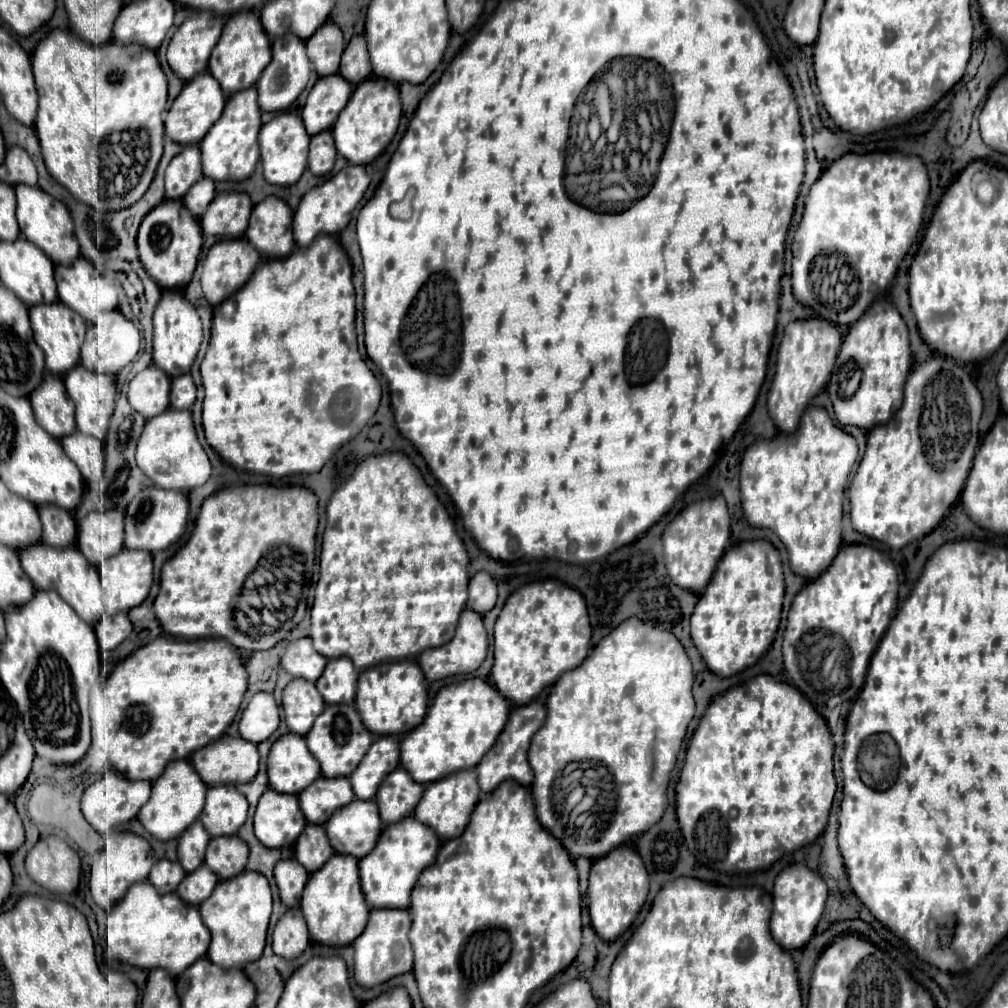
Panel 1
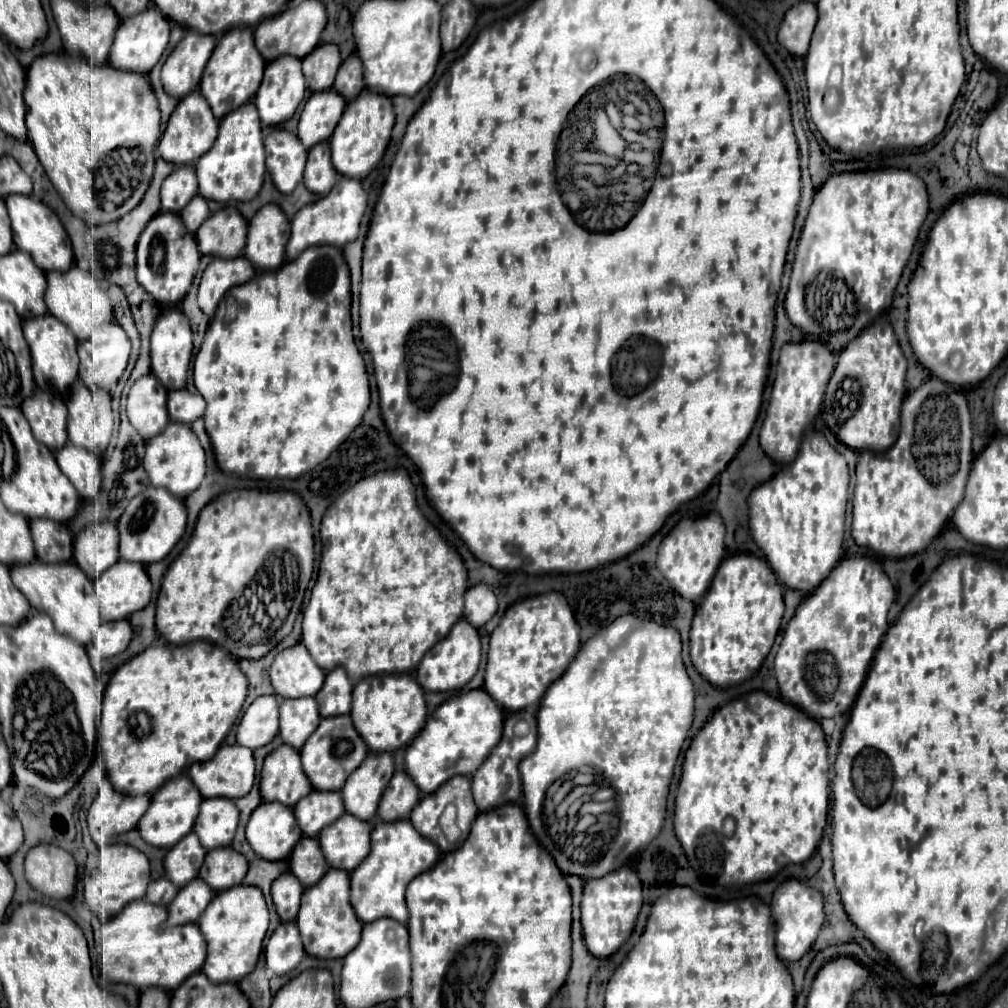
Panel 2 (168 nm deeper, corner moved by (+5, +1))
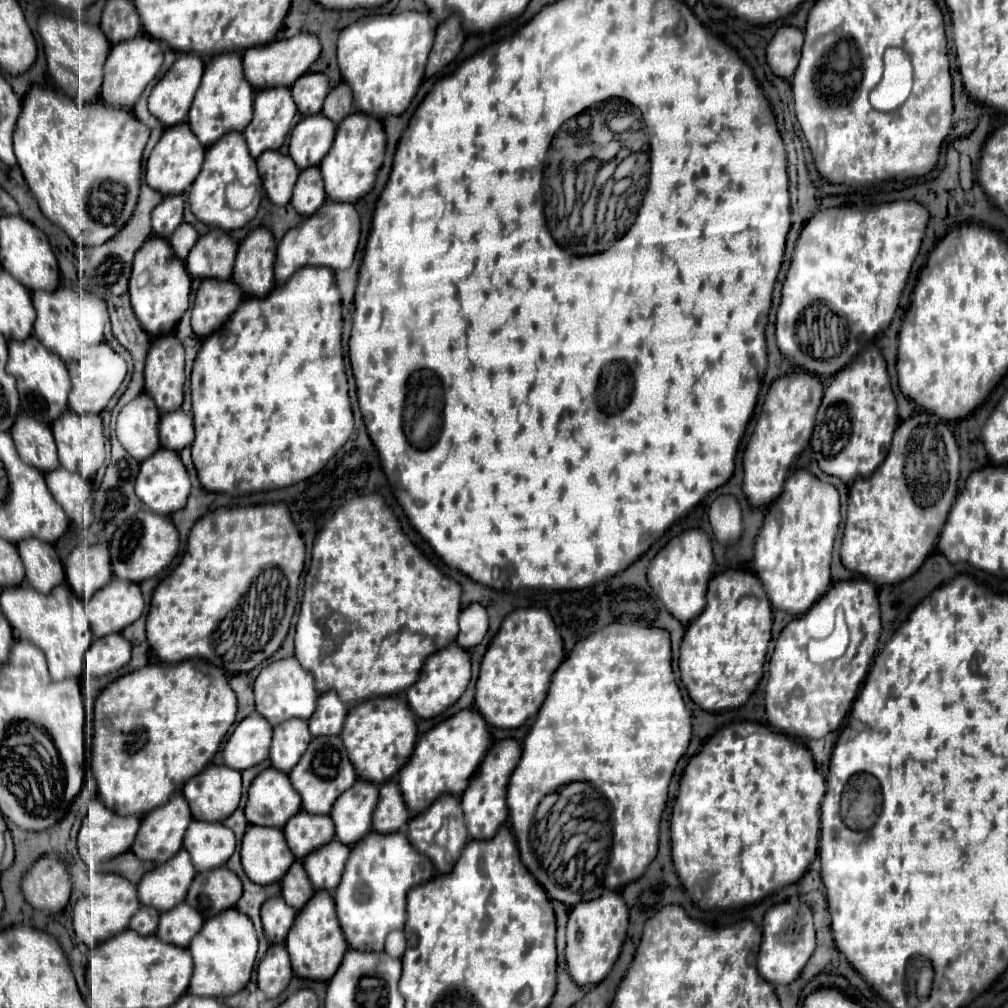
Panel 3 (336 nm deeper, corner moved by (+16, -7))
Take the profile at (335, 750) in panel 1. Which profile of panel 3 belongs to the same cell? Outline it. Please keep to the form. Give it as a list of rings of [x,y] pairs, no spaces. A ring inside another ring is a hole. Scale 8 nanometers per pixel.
[[[328,735],[328,737],[314,737],[312,743],[308,745],[306,753],[300,757],[296,767],[288,773],[294,789],[302,797],[302,809],[308,813],[316,815],[328,815],[332,809],[332,803],[340,797],[342,791],[352,787],[356,781],[356,771],[344,751],[344,745],[340,743],[338,735]]]

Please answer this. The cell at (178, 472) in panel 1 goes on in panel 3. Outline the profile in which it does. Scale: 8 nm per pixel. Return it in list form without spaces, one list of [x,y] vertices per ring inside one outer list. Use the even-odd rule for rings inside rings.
[[[160,447],[154,455],[140,463],[140,473],[136,477],[136,495],[150,511],[156,511],[160,515],[172,515],[186,505],[186,499],[190,495],[190,477],[178,451],[168,451]]]

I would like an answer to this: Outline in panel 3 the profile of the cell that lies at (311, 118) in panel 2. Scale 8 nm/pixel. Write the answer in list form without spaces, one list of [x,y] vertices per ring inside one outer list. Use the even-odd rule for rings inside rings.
[[[322,113],[302,117],[290,135],[290,157],[298,169],[318,165],[332,145],[336,125]]]

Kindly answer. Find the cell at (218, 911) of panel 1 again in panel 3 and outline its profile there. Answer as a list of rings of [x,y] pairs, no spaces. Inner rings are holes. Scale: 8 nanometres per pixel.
[[[232,907],[208,919],[200,933],[192,939],[188,949],[194,957],[194,975],[190,979],[188,991],[200,997],[226,997],[238,993],[250,981],[254,959],[258,953],[258,939],[250,917]]]

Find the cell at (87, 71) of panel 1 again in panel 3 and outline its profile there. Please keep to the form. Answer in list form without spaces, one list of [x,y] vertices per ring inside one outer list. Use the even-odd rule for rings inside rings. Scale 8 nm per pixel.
[[[32,85],[16,121],[14,151],[42,213],[54,225],[62,227],[76,245],[100,245],[126,225],[136,207],[142,151],[148,137],[150,129],[130,109],[106,105],[100,99],[78,107],[72,97],[58,89]],[[104,179],[126,187],[126,203],[116,223],[110,225],[96,223],[96,219],[88,215],[88,191]]]

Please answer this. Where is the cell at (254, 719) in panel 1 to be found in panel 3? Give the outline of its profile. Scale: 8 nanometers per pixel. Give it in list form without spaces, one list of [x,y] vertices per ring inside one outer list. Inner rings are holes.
[[[252,713],[230,733],[224,747],[224,763],[238,771],[254,767],[268,757],[270,741],[272,725],[260,713]]]

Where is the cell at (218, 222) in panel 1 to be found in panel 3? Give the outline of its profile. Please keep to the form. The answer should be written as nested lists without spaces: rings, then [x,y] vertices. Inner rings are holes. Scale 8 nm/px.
[[[212,229],[190,249],[186,269],[200,279],[230,279],[236,251],[238,243],[224,229]]]

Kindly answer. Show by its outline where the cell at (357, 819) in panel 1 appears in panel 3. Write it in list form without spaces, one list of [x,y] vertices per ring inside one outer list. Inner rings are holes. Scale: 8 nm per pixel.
[[[332,839],[330,843],[306,855],[302,863],[308,873],[308,879],[312,879],[312,885],[316,889],[334,891],[340,883],[340,875],[344,873],[348,855],[350,855],[350,847],[340,843],[338,839]]]

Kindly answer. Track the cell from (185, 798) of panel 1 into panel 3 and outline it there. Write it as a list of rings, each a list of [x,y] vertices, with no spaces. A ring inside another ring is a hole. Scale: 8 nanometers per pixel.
[[[174,793],[168,803],[152,809],[148,815],[142,817],[140,831],[136,833],[136,839],[132,845],[132,853],[142,861],[154,861],[154,863],[168,861],[182,847],[184,831],[186,831],[190,821],[192,821],[192,815],[190,815],[190,807],[188,807],[184,795]]]

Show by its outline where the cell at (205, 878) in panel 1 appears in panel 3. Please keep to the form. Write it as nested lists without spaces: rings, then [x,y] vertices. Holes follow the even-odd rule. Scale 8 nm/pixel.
[[[184,901],[184,903],[178,903],[172,911],[166,911],[160,915],[156,935],[166,943],[188,947],[196,931],[200,931],[202,923],[204,923],[202,915]]]

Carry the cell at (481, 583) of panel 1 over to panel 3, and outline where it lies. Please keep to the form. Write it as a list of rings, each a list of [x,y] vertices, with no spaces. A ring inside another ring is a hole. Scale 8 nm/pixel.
[[[470,603],[460,613],[460,633],[456,637],[456,643],[460,647],[468,649],[478,645],[488,631],[488,613],[480,603]]]

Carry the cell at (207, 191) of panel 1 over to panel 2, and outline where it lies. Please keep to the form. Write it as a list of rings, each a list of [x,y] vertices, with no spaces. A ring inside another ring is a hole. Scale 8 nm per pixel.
[[[195,197],[181,213],[179,217],[183,219],[183,225],[187,227],[187,231],[191,231],[191,235],[195,235],[195,231],[201,227],[203,219],[209,217],[209,209],[207,209],[207,201],[203,197]]]

